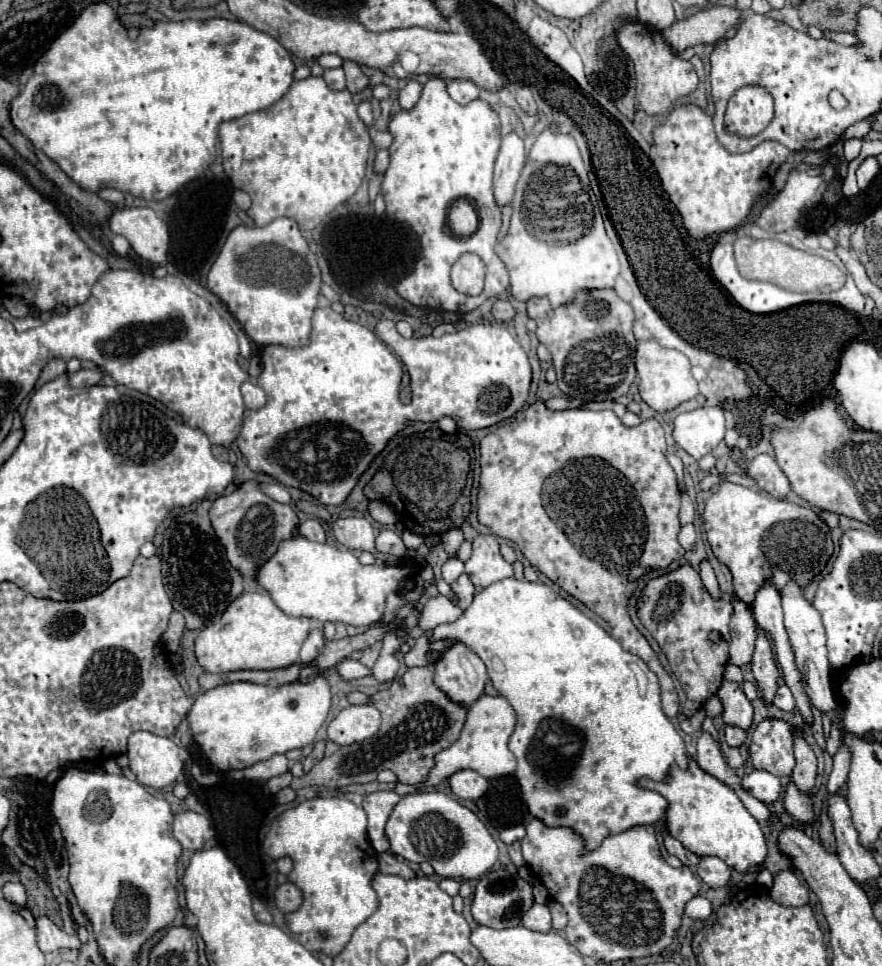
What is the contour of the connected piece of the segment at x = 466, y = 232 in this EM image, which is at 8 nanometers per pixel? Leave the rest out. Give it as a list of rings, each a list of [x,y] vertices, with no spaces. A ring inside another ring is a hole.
[[[459,198],[449,206],[447,226],[455,236],[471,236],[479,228],[479,214],[471,200]]]

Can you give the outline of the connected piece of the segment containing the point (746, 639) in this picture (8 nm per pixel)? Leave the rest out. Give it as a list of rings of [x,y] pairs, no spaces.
[[[725,592],[723,600],[733,604],[729,662],[735,666],[745,666],[751,662],[753,648],[755,648],[755,636],[757,636],[757,624],[753,620],[753,610],[749,604],[739,600],[735,594]]]

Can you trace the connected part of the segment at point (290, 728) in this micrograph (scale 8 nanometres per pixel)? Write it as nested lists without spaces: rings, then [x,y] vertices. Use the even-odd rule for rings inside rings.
[[[315,676],[307,682],[293,682],[283,686],[263,686],[253,682],[231,682],[221,684],[205,694],[197,696],[189,710],[189,726],[195,742],[199,744],[205,758],[219,770],[245,770],[257,762],[269,760],[273,754],[285,754],[287,750],[303,748],[315,740],[315,734],[327,720],[331,708],[331,684],[325,676]]]

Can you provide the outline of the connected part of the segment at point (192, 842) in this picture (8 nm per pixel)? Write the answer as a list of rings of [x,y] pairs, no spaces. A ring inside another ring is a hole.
[[[183,810],[173,818],[173,836],[187,850],[201,850],[203,844],[213,836],[213,826],[209,818],[191,810]]]

